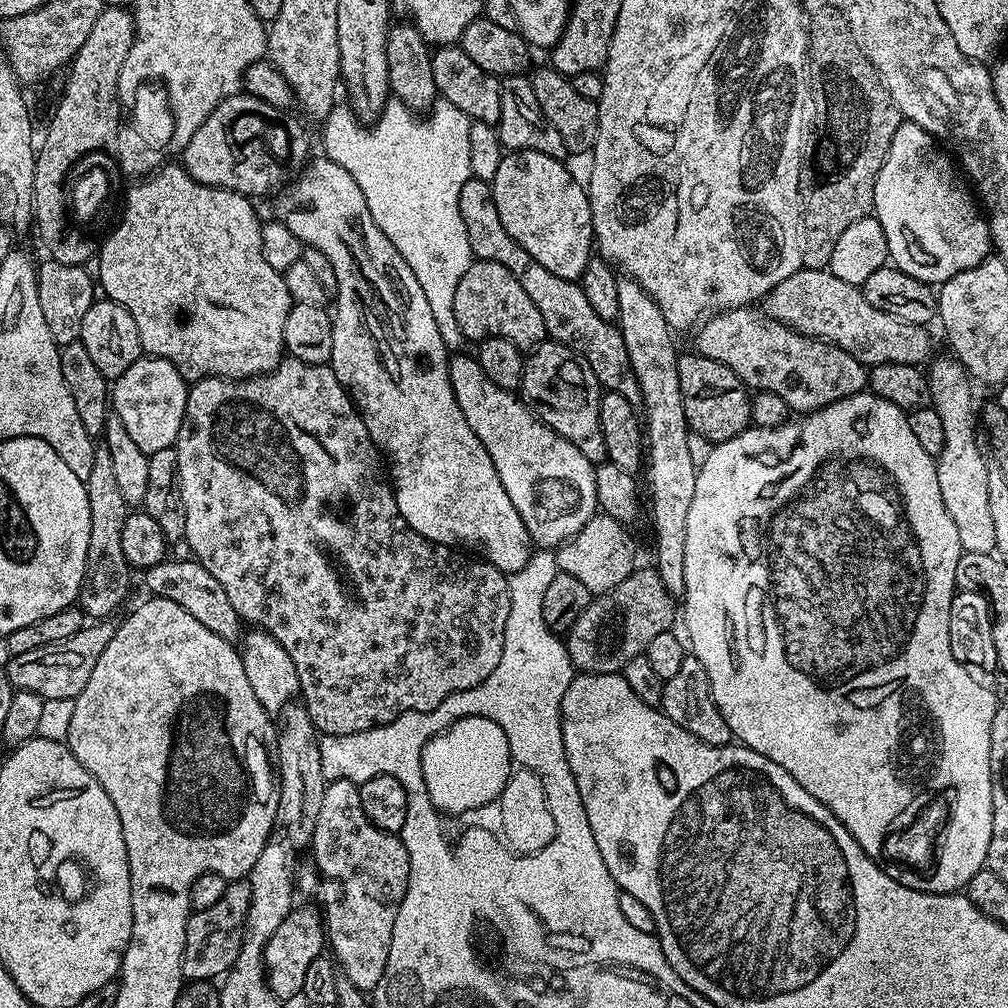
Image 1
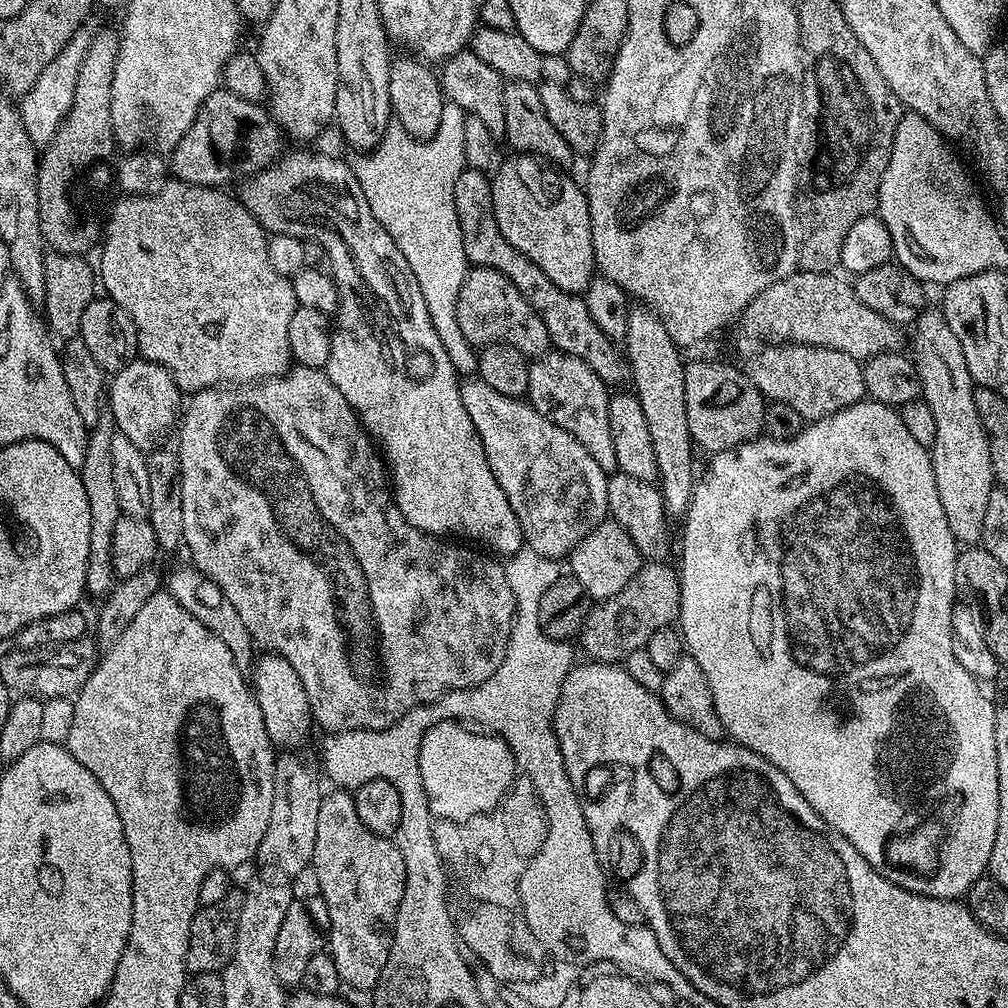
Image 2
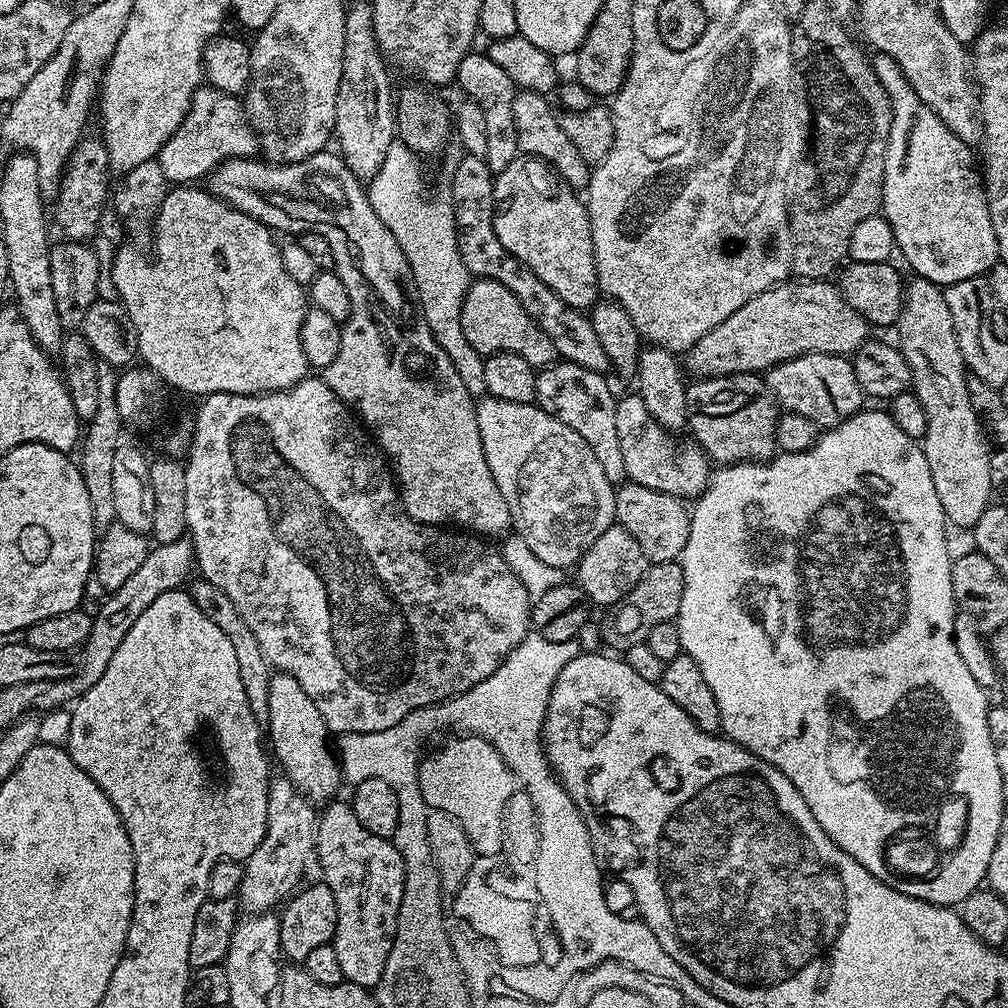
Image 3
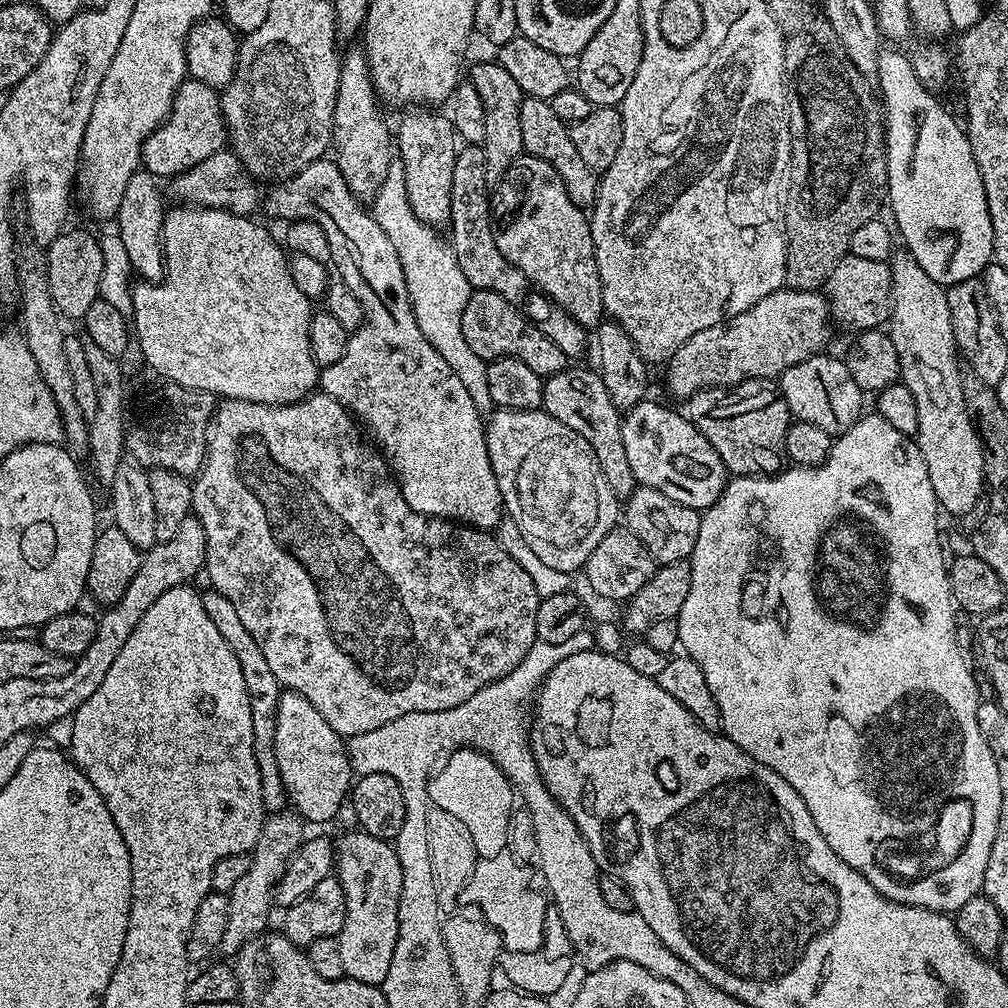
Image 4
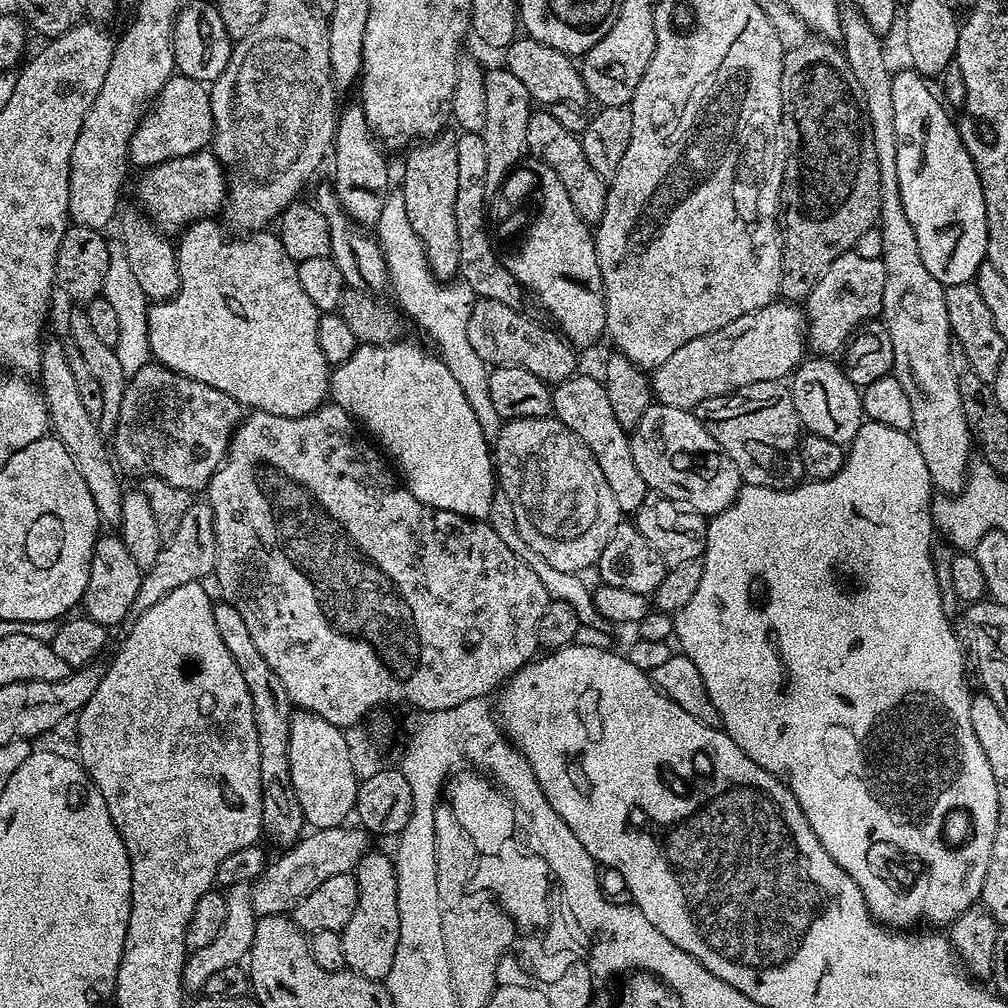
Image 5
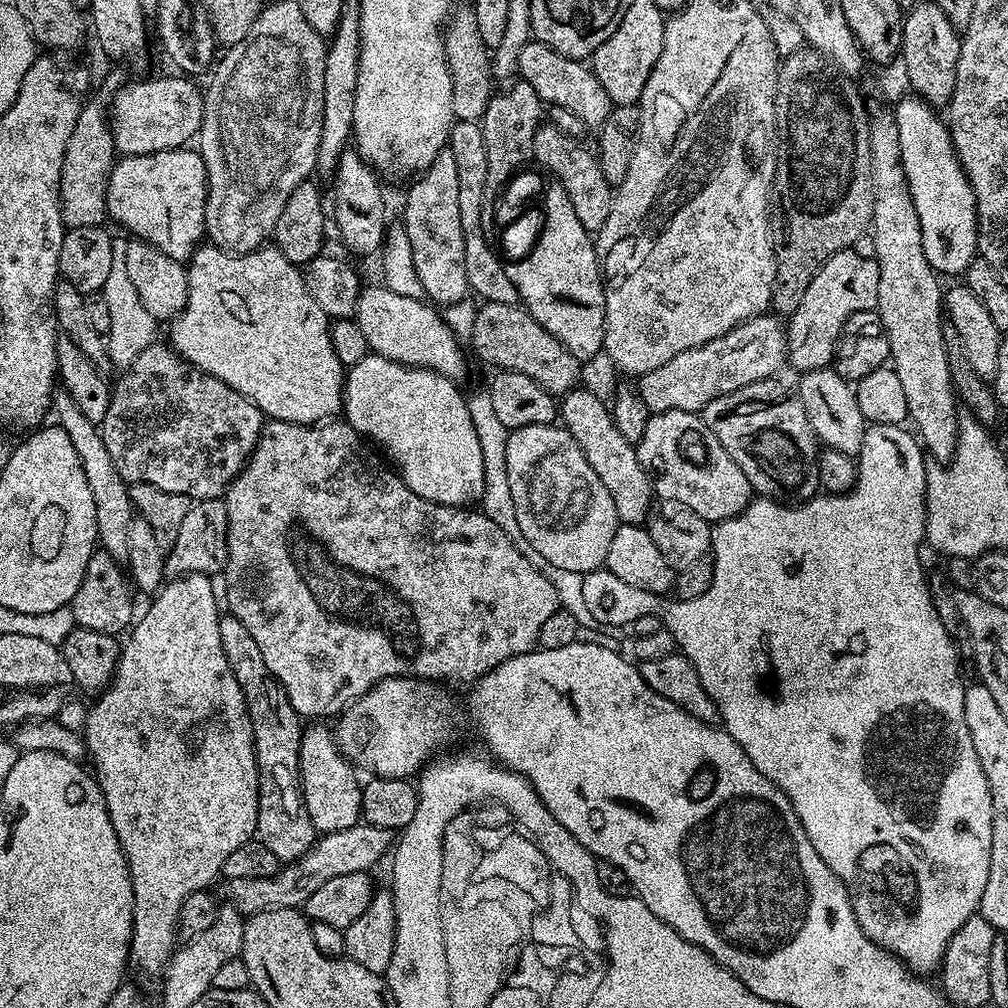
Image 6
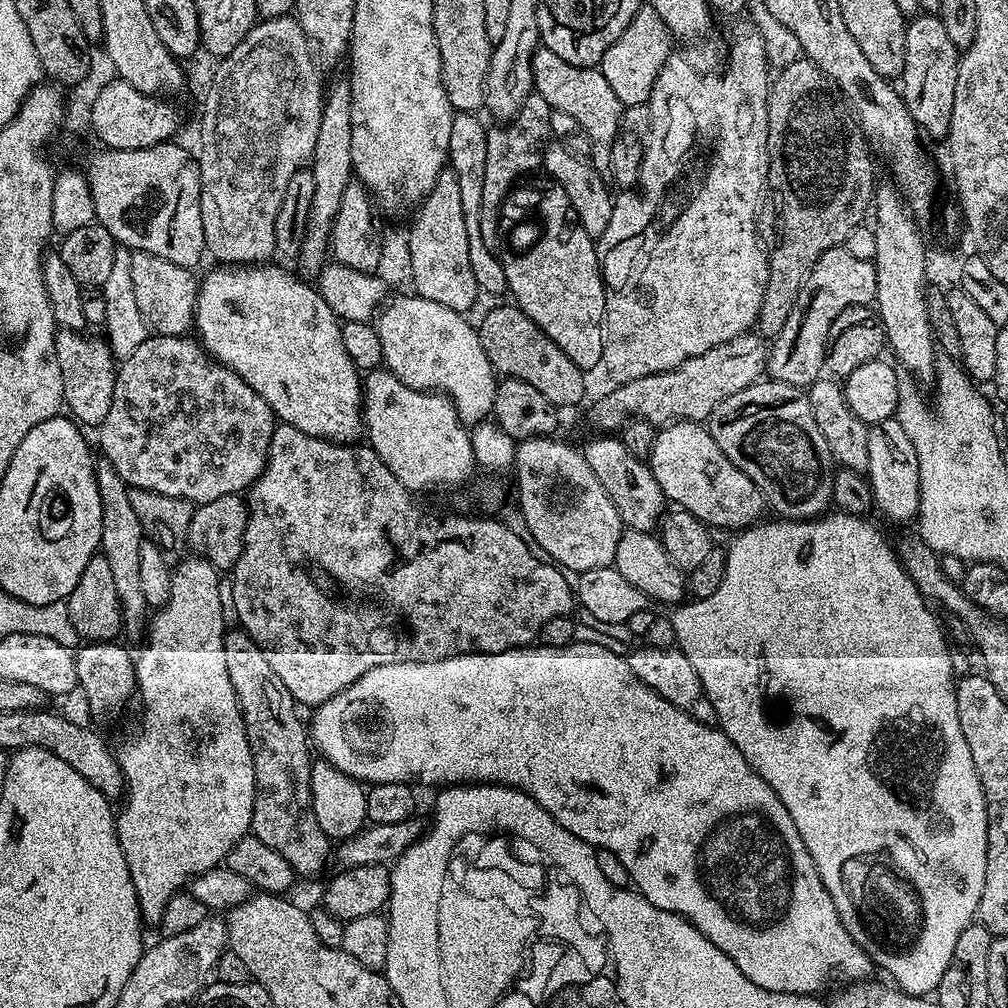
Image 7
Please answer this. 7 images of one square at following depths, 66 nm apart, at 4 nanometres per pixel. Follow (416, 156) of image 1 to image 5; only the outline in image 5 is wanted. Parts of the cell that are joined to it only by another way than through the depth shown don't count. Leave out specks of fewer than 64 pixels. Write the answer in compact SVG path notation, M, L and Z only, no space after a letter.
M390 194L386 198L386 202L382 206L382 218L374 226L374 236L384 252L390 290L396 294L395 303L398 305L399 311L406 316L407 314L413 316L421 330L436 343L435 351L438 353L440 361L444 363L446 370L450 370L450 374L454 374L454 378L458 378L458 386L462 386L462 394L466 394L466 399L470 401L470 407L478 418L478 426L482 426L482 434L489 438L496 437L502 427L502 421L498 410L494 410L494 402L490 398L490 378L488 377L490 365L482 358L478 358L473 344L470 343L470 310L474 310L478 297L472 293L468 284L445 282L432 271L424 253L424 243L418 234L414 234L414 226L410 226L410 218L406 218L406 202L403 195Z

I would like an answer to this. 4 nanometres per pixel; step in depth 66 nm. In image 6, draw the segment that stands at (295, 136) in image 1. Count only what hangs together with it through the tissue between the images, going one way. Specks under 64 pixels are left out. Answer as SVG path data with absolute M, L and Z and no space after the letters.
M184 74L160 76L157 80L140 80L137 84L127 83L120 87L110 100L110 123L116 151L120 156L158 154L162 150L182 148L188 139L199 133L204 118L204 92L195 84L195 79Z

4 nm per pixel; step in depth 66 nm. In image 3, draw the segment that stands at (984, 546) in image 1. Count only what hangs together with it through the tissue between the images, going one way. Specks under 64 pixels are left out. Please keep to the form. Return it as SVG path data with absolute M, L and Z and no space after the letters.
M919 278L909 279L904 286L904 305L900 307L894 332L900 335L898 347L906 358L906 366L910 366L911 391L915 392L918 402L922 402L922 407L926 409L926 434L922 447L930 466L930 478L934 478L938 502L942 502L945 521L949 525L957 524L964 530L971 530L978 518L982 518L982 510L986 510L994 500L994 489L990 482L990 445L980 427L980 419L974 414L974 406L970 406L970 394L966 390L969 373L964 367L962 350L954 334L954 318L950 318L950 306L946 306L941 285Z

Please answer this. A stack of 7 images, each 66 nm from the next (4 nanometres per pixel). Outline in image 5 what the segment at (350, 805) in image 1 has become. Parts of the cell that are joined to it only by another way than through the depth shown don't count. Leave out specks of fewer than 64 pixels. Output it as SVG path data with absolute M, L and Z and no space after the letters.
M369 850L357 862L354 875L358 886L358 906L350 922L346 922L342 938L342 954L347 971L357 972L362 978L387 981L390 966L394 966L394 950L398 950L398 878L393 857L384 852Z

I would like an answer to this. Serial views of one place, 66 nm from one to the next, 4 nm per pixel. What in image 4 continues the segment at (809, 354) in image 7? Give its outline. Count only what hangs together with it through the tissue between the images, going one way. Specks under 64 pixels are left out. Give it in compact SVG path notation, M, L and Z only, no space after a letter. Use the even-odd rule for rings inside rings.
M847 255L830 270L822 285L830 316L837 325L853 324L853 329L880 328L889 323L892 314L892 270L885 261L870 261ZM837 320L837 321L836 321Z

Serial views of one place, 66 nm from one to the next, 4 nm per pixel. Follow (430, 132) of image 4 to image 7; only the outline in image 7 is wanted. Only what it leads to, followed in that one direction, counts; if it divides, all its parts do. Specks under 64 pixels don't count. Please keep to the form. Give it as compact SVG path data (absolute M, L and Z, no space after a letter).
M445 170L438 174L438 182L434 182L430 194L415 209L412 218L412 229L408 232L408 268L412 271L415 295L450 306L455 312L471 313L478 289L474 270L470 268L470 238L462 214L462 193L453 172Z

